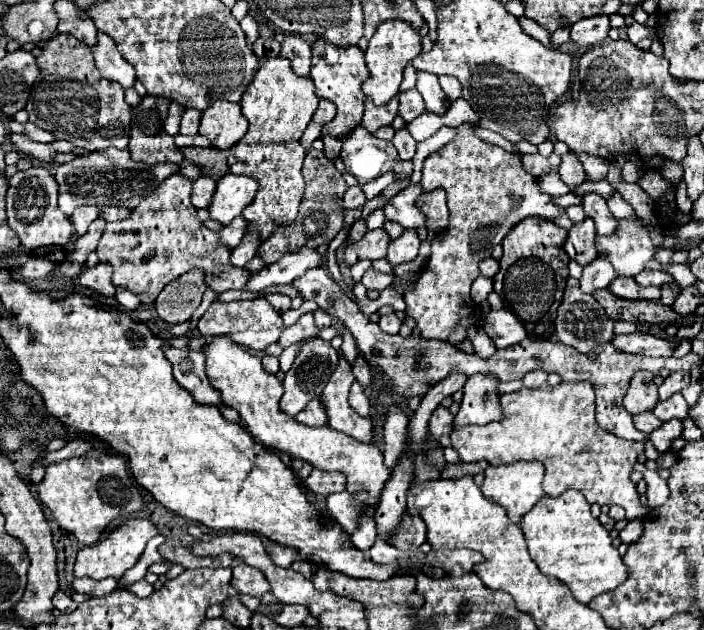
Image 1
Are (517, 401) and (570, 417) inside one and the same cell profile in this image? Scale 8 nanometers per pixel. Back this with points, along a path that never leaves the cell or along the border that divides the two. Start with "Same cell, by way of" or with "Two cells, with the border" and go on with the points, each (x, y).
Same cell, by way of (544, 414)

